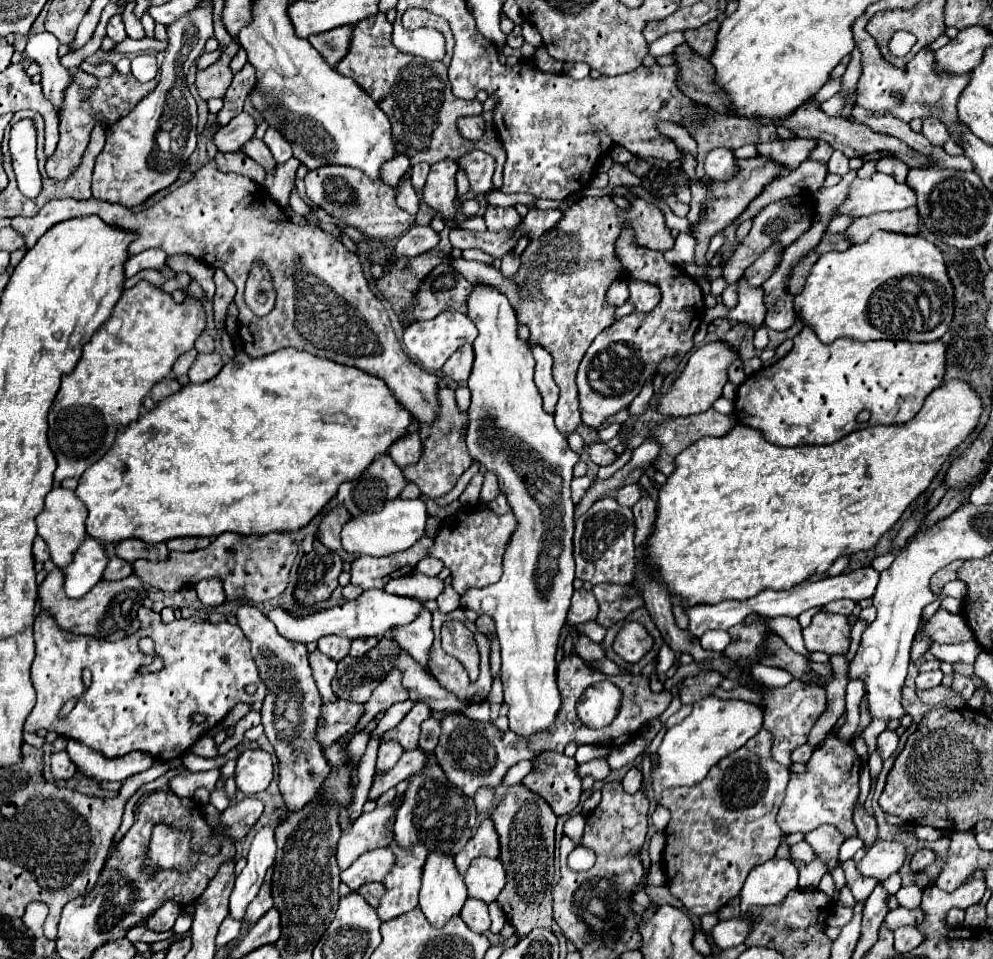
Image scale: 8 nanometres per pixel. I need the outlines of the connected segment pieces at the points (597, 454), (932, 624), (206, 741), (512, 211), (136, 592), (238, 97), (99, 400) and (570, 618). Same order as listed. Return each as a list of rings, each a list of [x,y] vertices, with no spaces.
[[[593,443],[587,447],[587,455],[597,465],[611,465],[617,461],[617,453],[609,449],[605,443]]]
[[[939,609],[923,627],[921,635],[929,635],[933,641],[937,643],[967,643],[967,641],[975,641],[973,637],[973,629],[967,625],[965,619],[961,619],[961,615],[953,615],[945,609]]]
[[[203,737],[197,741],[197,755],[201,757],[215,757],[217,755],[217,745],[213,743],[213,739]]]
[[[487,205],[483,219],[487,223],[489,231],[501,231],[501,229],[515,229],[517,223],[521,223],[521,215],[515,207],[495,207]]]
[[[53,569],[45,581],[39,585],[39,601],[41,607],[53,613],[55,621],[59,627],[65,627],[67,631],[73,633],[83,633],[83,635],[93,635],[105,641],[119,641],[127,635],[133,635],[139,629],[137,621],[137,611],[139,611],[139,601],[141,601],[141,579],[137,575],[129,575],[121,581],[101,581],[97,583],[87,595],[79,599],[71,599],[65,595],[63,589],[65,577],[61,575],[61,569]]]
[[[247,63],[231,81],[225,97],[223,97],[223,109],[217,113],[217,125],[229,123],[235,115],[243,111],[243,103],[249,97],[249,91],[253,91],[253,83],[257,83],[253,67]]]
[[[139,281],[135,287],[123,293],[121,301],[117,303],[113,317],[123,319],[123,329],[119,335],[107,333],[105,327],[101,327],[91,341],[83,347],[83,355],[77,363],[77,367],[63,377],[61,389],[57,391],[53,399],[53,407],[49,409],[49,447],[57,459],[55,469],[55,481],[63,481],[69,477],[79,479],[83,471],[93,465],[97,459],[101,459],[115,443],[115,421],[121,425],[137,421],[139,409],[143,405],[143,399],[151,393],[151,387],[171,375],[171,369],[179,355],[193,349],[195,339],[205,331],[205,309],[201,299],[193,295],[185,295],[183,303],[173,303],[173,295],[161,291],[157,285],[151,285],[149,281]]]
[[[579,589],[573,593],[573,599],[571,599],[571,607],[569,607],[569,613],[567,613],[567,623],[577,629],[579,623],[587,623],[587,621],[595,621],[597,619],[597,601],[595,601],[595,595],[585,591],[585,589]]]

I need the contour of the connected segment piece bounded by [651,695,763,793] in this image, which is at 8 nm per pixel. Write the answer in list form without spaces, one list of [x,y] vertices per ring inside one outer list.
[[[713,695],[693,703],[693,711],[679,725],[667,729],[663,743],[657,751],[657,763],[651,767],[651,781],[657,793],[669,787],[691,787],[705,779],[707,771],[723,757],[743,747],[753,735],[759,733],[763,711],[747,701],[717,699]]]

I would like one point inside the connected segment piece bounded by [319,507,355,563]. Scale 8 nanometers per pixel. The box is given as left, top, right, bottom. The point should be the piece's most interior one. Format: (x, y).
(330, 529)

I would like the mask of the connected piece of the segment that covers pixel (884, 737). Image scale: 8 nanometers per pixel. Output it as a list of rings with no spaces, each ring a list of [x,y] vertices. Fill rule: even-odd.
[[[883,731],[877,739],[877,751],[881,755],[881,759],[889,759],[893,755],[893,751],[897,749],[899,737],[895,731]]]

